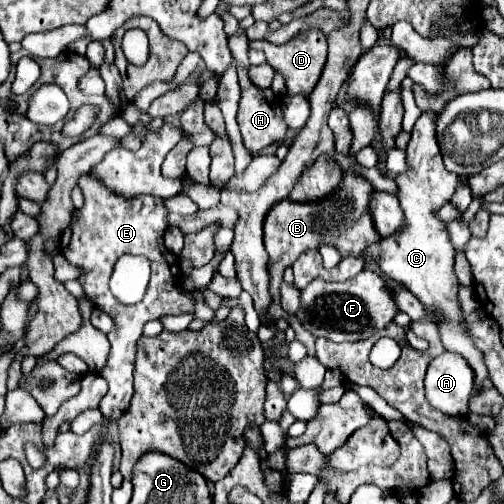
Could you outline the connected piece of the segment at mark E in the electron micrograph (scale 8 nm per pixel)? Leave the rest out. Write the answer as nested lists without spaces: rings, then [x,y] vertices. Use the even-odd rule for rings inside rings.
[[[84,174],[78,180],[78,186],[84,194],[84,206],[74,210],[72,226],[60,236],[60,250],[62,256],[84,270],[80,278],[84,290],[116,320],[116,330],[108,334],[110,340],[110,356],[106,368],[102,368],[100,376],[108,382],[108,392],[100,402],[100,412],[112,420],[118,420],[126,408],[130,406],[134,386],[132,386],[132,370],[134,370],[134,350],[136,340],[142,336],[142,326],[148,320],[158,320],[162,314],[186,314],[194,312],[195,306],[190,300],[190,294],[180,292],[180,274],[178,274],[178,258],[164,248],[162,236],[168,228],[168,208],[160,196],[136,196],[134,200],[124,200],[110,188],[102,188],[98,180]],[[124,254],[140,254],[150,260],[152,266],[152,280],[144,294],[144,298],[134,306],[120,304],[110,288],[108,280],[112,276],[114,264]]]

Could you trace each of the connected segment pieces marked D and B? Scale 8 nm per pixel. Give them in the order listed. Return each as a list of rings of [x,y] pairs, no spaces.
[[[320,30],[300,32],[288,44],[282,44],[282,46],[276,46],[276,44],[258,40],[258,42],[250,42],[250,48],[262,50],[266,54],[268,64],[272,68],[276,68],[278,72],[284,74],[286,88],[288,88],[288,96],[296,96],[296,94],[308,96],[314,90],[316,82],[320,80],[320,72],[322,72],[324,62],[326,62],[326,36]]]
[[[346,168],[342,172],[342,184],[338,186],[338,190],[334,190],[334,194],[324,196],[322,200],[314,200],[314,202],[280,200],[270,208],[270,212],[266,212],[264,246],[266,246],[266,252],[270,254],[268,270],[270,270],[270,292],[274,298],[268,316],[274,320],[278,320],[278,318],[288,320],[290,326],[296,330],[296,340],[304,342],[307,354],[310,356],[316,356],[316,352],[314,352],[316,338],[306,328],[302,328],[302,322],[298,318],[290,316],[280,306],[282,272],[288,266],[292,266],[302,252],[306,252],[310,248],[320,248],[322,244],[334,246],[342,256],[352,254],[352,256],[364,258],[366,262],[374,262],[372,258],[366,256],[366,248],[370,244],[376,244],[376,240],[382,240],[382,238],[378,236],[372,216],[370,216],[370,196],[372,194],[374,194],[374,188],[368,184],[368,180],[364,176],[360,176],[356,172],[356,168]]]

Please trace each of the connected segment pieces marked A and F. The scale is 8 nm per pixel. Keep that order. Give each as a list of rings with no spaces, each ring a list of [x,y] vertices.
[[[456,352],[436,356],[424,378],[428,402],[446,414],[466,414],[468,398],[474,392],[474,372]]]
[[[362,270],[358,276],[346,282],[324,282],[314,280],[304,288],[302,310],[298,318],[314,336],[324,336],[334,342],[358,342],[374,336],[386,324],[390,324],[400,312],[394,304],[394,294],[382,274],[372,270]]]

